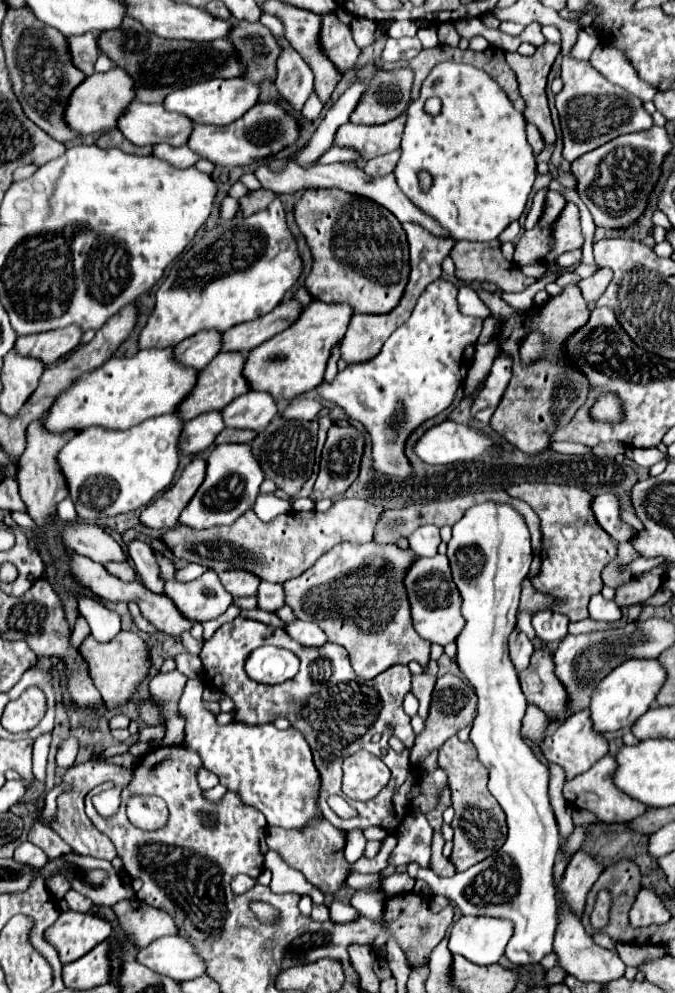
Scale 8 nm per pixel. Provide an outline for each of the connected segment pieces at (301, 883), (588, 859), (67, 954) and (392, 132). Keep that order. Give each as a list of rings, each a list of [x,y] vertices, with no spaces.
[[[269,850],[265,854],[265,868],[269,868],[273,872],[273,880],[271,880],[273,892],[309,894],[315,904],[325,904],[323,892],[317,886],[313,886],[311,882],[307,882],[307,878],[301,872],[289,868],[275,850]]]
[[[579,850],[575,856],[571,856],[561,888],[563,888],[563,902],[571,904],[571,910],[577,916],[581,916],[585,908],[587,892],[591,890],[593,882],[599,878],[601,872],[603,872],[603,866],[587,852]]]
[[[63,912],[59,920],[47,930],[47,940],[57,948],[63,964],[79,960],[83,954],[93,950],[99,942],[109,938],[109,920],[87,912]]]
[[[401,114],[395,120],[379,126],[363,126],[363,124],[347,122],[337,130],[335,144],[355,148],[363,160],[375,158],[379,154],[387,154],[399,148],[405,120],[407,116]]]

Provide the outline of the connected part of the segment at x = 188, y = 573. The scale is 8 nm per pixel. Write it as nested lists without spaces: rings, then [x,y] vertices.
[[[187,564],[185,568],[181,568],[177,572],[177,580],[179,582],[189,582],[189,580],[195,580],[199,578],[201,574],[205,574],[209,568],[207,566],[201,566],[201,564]]]

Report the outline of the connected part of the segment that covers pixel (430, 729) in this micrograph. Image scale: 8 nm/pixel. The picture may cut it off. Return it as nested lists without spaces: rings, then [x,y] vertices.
[[[445,674],[445,676],[437,678],[435,690],[433,690],[431,712],[429,712],[429,718],[425,722],[425,730],[415,738],[415,744],[409,750],[411,768],[413,766],[421,766],[421,762],[427,758],[427,754],[433,748],[441,748],[441,744],[447,738],[455,736],[461,728],[471,726],[471,722],[475,720],[475,716],[477,716],[477,694],[475,694],[475,690],[469,684],[465,684],[459,676],[453,676],[453,674]]]

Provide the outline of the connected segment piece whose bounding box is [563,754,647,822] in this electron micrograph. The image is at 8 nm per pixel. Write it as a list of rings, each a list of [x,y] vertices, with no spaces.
[[[605,754],[605,756],[603,756],[599,762],[595,762],[587,772],[581,772],[581,774],[577,774],[575,778],[567,780],[567,782],[565,782],[565,788],[563,788],[563,794],[565,794],[567,802],[575,804],[577,808],[583,808],[583,810],[593,812],[601,822],[631,822],[631,820],[635,820],[637,816],[645,814],[645,808],[647,808],[647,806],[643,806],[643,802],[633,800],[629,794],[625,796],[623,790],[615,788],[615,782],[613,782],[615,768],[617,768],[615,756],[613,756],[613,754]]]

